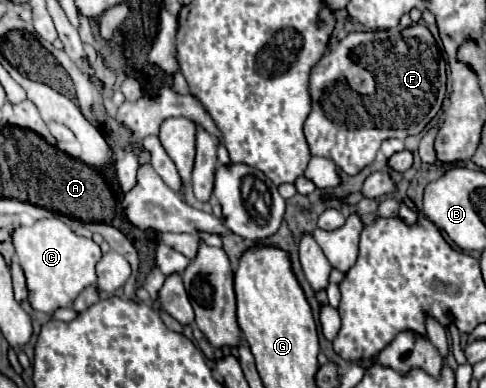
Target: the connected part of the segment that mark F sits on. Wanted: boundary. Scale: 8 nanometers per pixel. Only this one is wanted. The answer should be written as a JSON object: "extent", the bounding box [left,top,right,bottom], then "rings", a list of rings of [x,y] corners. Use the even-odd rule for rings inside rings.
{"extent":[305,23,445,175],"rings":[[[413,23],[407,29],[387,29],[387,31],[351,31],[339,39],[331,51],[327,51],[319,63],[311,69],[309,77],[309,95],[311,95],[311,113],[305,121],[305,137],[315,157],[327,157],[335,161],[337,169],[347,175],[357,175],[369,163],[373,163],[381,143],[389,137],[405,139],[409,135],[421,133],[427,123],[439,113],[445,99],[445,59],[437,47],[433,35],[423,23]],[[349,63],[357,63],[369,71],[375,79],[375,93],[371,97],[333,97],[333,83],[345,81],[349,85]]]}

